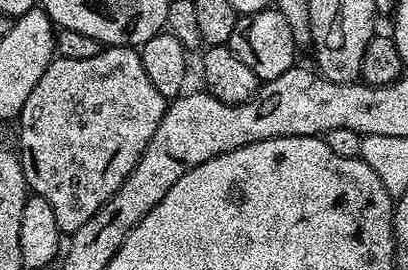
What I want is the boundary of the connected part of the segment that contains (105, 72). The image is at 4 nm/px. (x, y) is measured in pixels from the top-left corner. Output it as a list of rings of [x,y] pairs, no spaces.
[[[127,45],[102,48],[101,53],[92,56],[91,59],[71,59],[58,56],[47,67],[47,71],[43,71],[39,83],[35,83],[35,91],[31,91],[31,95],[27,95],[27,103],[23,103],[19,114],[19,122],[21,121],[19,156],[26,183],[36,196],[47,199],[47,203],[51,203],[51,211],[55,211],[55,223],[59,223],[62,234],[72,235],[75,231],[79,231],[79,227],[83,227],[83,223],[87,223],[87,219],[91,219],[91,215],[95,215],[95,211],[99,211],[99,207],[103,207],[103,203],[107,203],[107,199],[111,199],[111,195],[115,195],[115,191],[119,191],[119,187],[125,182],[127,175],[131,175],[131,171],[139,163],[151,135],[155,135],[166,108],[167,99],[155,89],[151,79],[148,78],[141,62],[140,52]]]

